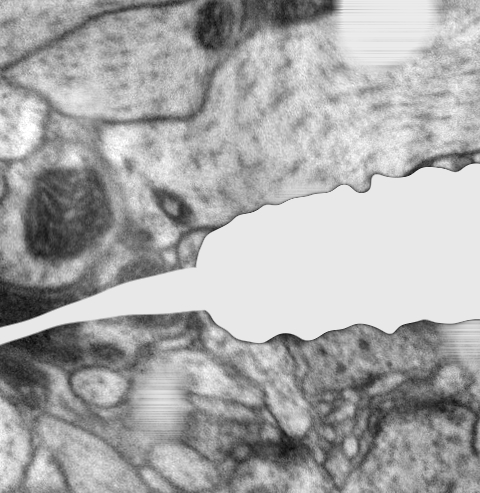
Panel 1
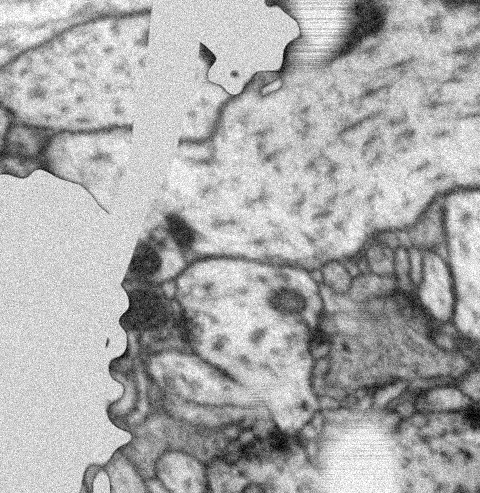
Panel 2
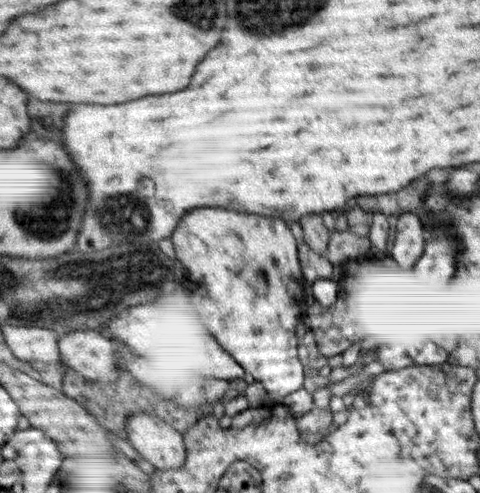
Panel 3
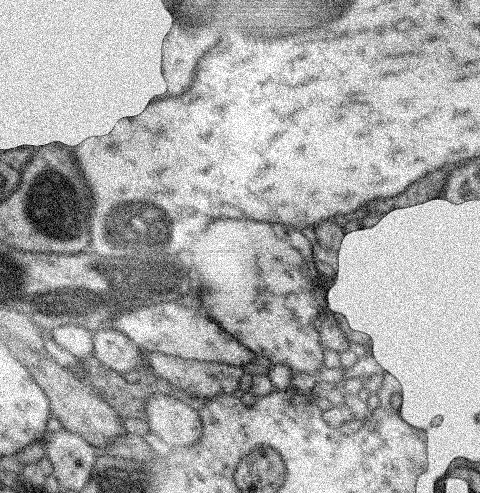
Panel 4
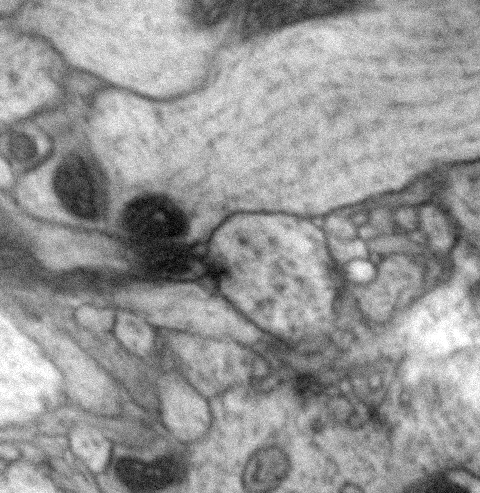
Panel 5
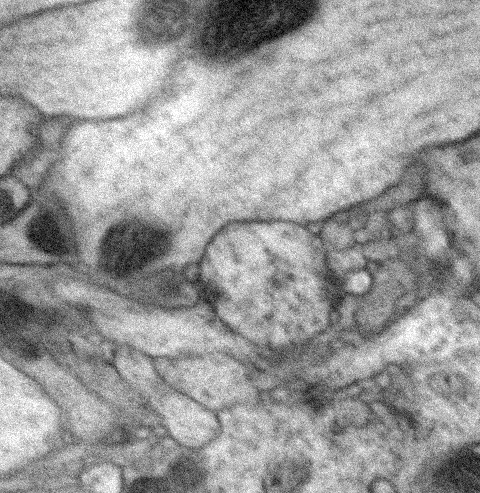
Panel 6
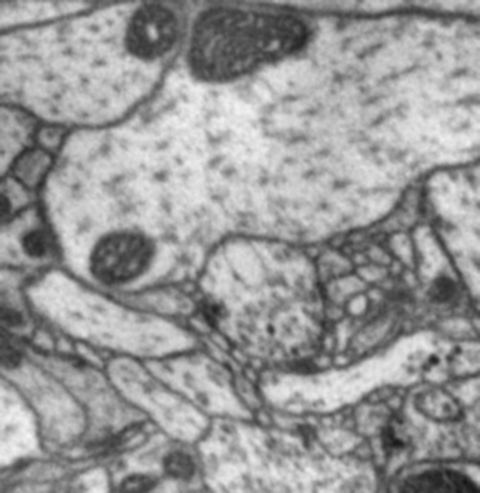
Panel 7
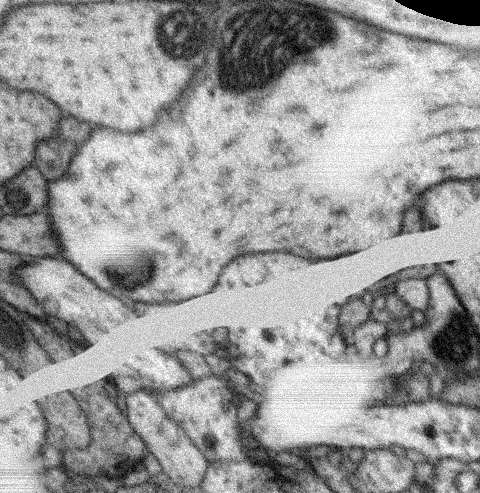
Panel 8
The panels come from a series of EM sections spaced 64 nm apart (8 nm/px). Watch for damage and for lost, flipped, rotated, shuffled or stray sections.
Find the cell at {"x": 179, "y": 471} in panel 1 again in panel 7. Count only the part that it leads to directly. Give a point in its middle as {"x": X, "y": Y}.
{"x": 181, "y": 419}

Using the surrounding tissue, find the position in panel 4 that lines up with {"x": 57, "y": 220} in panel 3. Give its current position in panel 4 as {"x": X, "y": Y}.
{"x": 74, "y": 221}

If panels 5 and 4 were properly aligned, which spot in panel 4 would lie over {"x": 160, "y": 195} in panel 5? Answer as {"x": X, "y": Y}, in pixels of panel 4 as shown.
{"x": 137, "y": 202}

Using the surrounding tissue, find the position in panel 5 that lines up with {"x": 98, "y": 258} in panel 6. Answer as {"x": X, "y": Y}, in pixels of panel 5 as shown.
{"x": 113, "y": 228}

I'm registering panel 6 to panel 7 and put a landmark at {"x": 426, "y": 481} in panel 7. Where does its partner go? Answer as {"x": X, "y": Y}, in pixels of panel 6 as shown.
{"x": 446, "y": 464}

